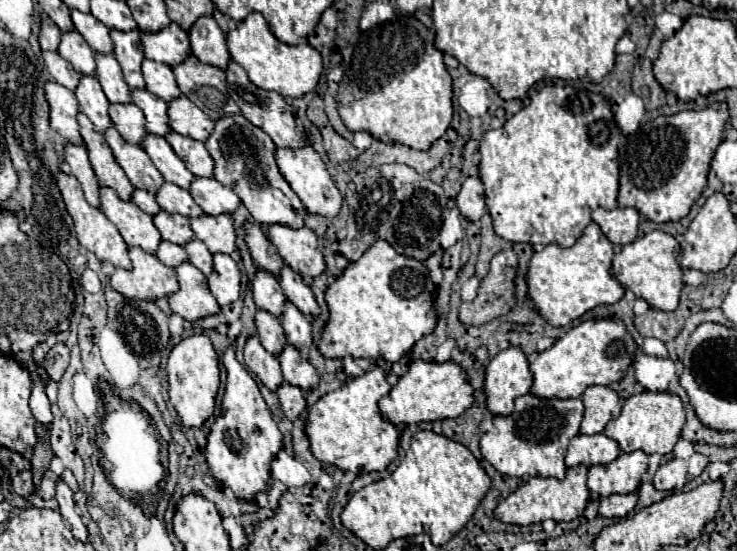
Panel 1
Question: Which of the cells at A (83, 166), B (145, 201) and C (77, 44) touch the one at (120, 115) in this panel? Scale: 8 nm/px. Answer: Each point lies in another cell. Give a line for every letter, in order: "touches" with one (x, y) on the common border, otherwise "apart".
A: apart
B: apart
C: apart

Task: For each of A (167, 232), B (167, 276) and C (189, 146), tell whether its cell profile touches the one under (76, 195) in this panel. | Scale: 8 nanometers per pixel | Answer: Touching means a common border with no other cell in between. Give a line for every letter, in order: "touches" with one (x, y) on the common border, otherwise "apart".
A: apart
B: touches (130, 261)
C: apart

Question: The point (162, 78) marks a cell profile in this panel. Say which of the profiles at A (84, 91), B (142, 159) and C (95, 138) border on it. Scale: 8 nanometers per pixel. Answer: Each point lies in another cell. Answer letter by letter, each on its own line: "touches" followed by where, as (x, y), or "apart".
A: apart
B: apart
C: apart

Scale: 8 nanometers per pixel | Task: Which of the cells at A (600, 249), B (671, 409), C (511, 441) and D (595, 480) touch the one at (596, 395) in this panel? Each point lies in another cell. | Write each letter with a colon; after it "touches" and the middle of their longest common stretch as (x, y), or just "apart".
A: apart
B: touches (614, 418)
C: touches (583, 414)
D: apart

